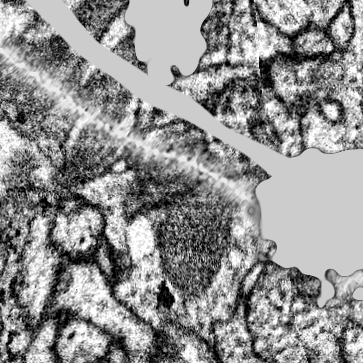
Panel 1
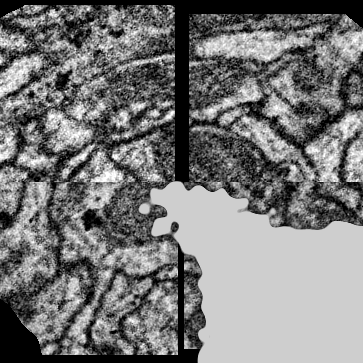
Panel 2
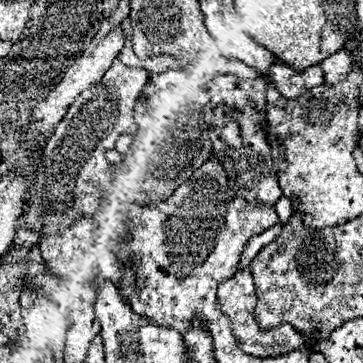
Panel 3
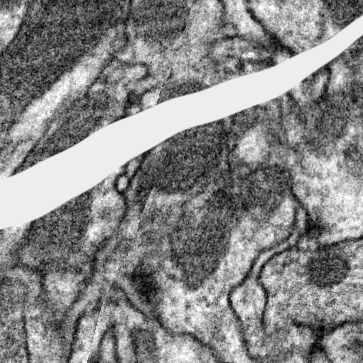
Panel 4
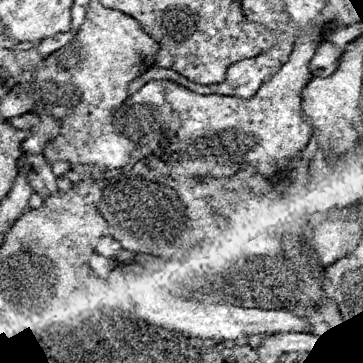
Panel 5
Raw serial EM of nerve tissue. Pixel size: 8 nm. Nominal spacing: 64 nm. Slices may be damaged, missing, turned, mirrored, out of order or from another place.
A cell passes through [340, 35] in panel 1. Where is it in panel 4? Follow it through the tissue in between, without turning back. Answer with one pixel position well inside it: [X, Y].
[342, 77]

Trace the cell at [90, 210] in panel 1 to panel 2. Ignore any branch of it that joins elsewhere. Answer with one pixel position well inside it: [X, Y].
[65, 136]

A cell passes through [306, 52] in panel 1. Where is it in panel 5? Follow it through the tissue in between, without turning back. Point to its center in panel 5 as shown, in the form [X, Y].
[44, 127]

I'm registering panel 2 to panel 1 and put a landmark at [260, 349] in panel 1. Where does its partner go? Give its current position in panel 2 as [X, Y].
[134, 320]

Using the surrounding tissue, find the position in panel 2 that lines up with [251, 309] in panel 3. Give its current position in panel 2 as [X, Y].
[123, 313]

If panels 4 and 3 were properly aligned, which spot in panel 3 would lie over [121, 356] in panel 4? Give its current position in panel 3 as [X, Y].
[109, 358]

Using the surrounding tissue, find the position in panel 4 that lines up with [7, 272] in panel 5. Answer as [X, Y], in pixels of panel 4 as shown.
[176, 2]

